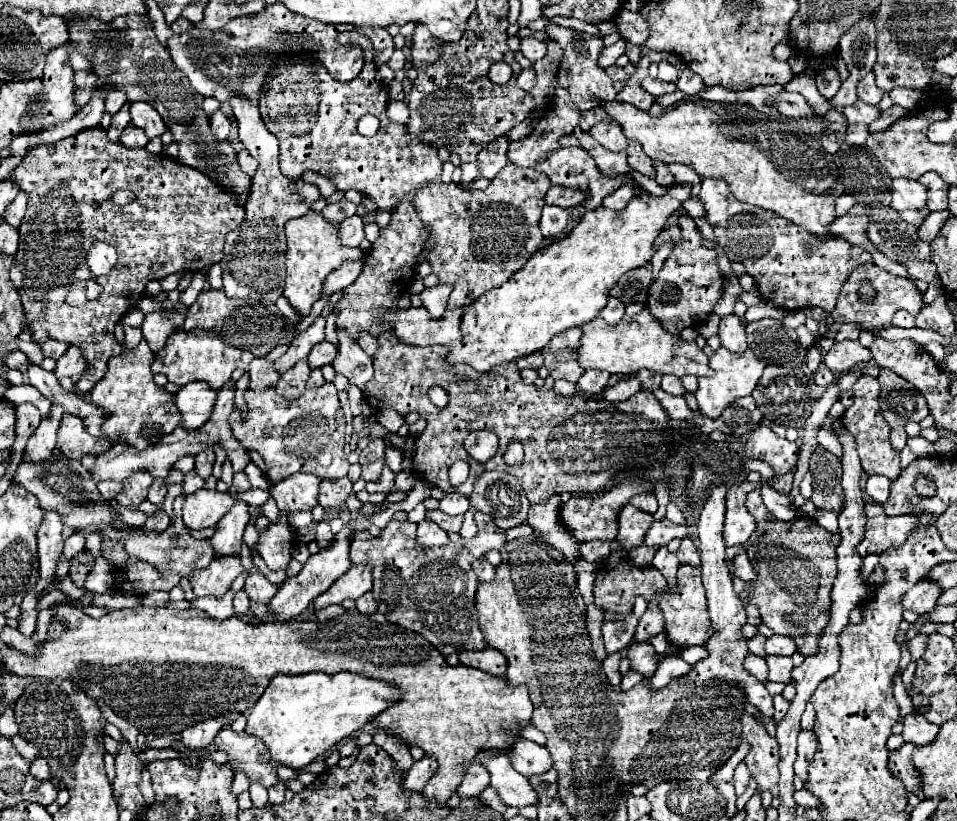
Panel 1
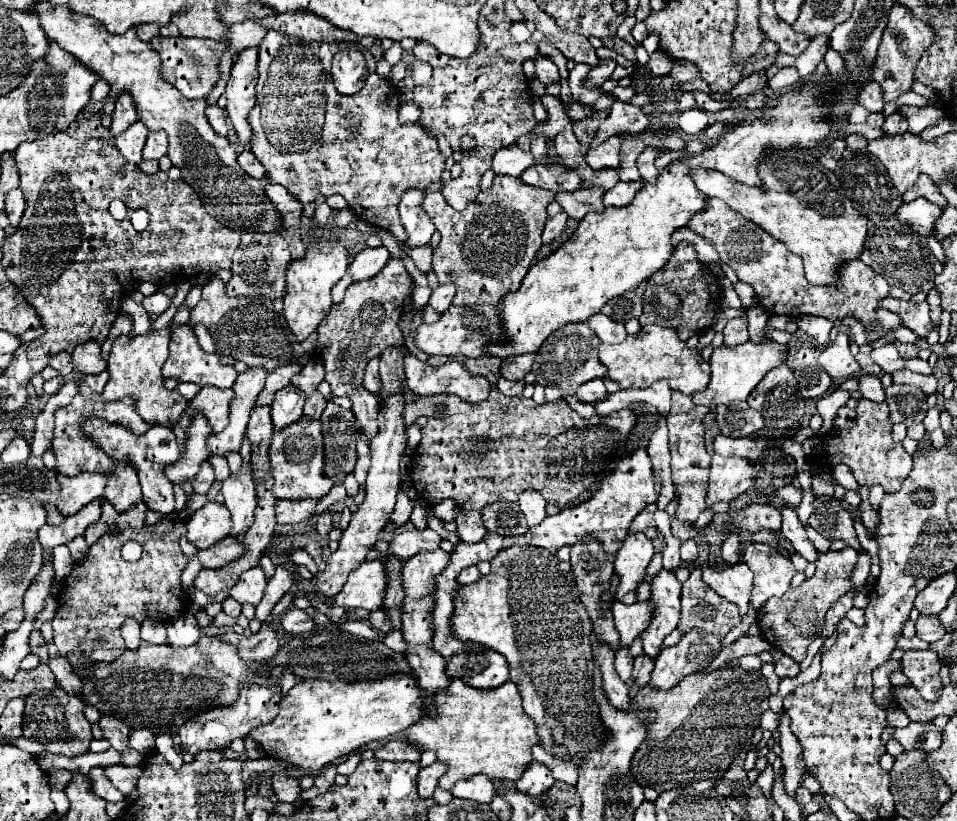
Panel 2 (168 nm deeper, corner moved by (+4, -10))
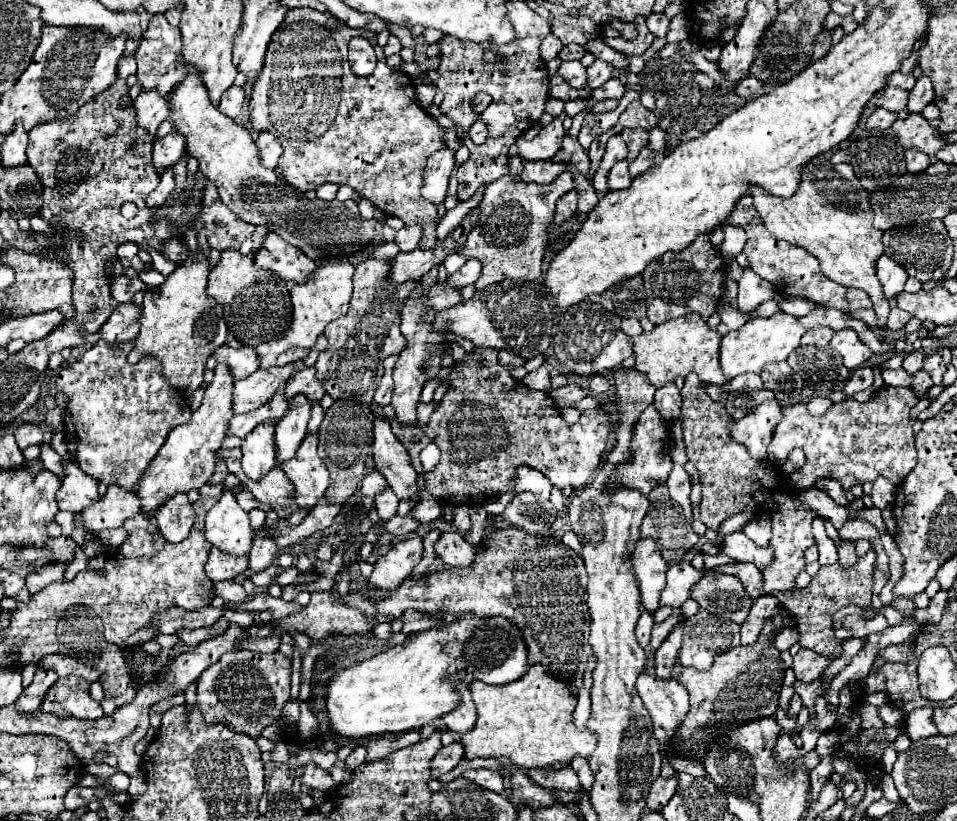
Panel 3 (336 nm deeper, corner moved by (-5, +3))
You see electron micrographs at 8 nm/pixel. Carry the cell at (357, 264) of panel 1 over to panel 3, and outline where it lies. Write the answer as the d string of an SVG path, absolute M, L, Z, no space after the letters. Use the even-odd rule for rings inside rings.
M413 224L413 226L405 226L397 232L397 238L395 238L395 244L399 246L401 252L411 252L419 246L423 238L423 226L421 224Z

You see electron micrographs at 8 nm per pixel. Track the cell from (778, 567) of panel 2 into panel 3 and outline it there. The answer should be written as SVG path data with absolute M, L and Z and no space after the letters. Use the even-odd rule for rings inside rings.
M695 373L685 377L685 383L681 389L683 414L683 436L685 436L685 450L687 458L695 464L701 486L703 486L703 500L701 500L701 522L719 532L721 524L743 512L745 506L753 508L751 520L757 520L761 516L771 520L771 540L769 545L775 548L775 560L771 568L765 572L767 578L763 578L763 590L775 592L775 590L793 590L795 588L795 576L805 568L805 550L815 544L815 536L811 532L811 522L819 516L815 510L811 510L807 504L801 504L797 500L797 494L791 494L791 486L781 474L781 470L775 464L769 462L757 462L751 458L745 446L737 444L731 438L729 422L733 420L723 404L713 402L706 390L701 388Z

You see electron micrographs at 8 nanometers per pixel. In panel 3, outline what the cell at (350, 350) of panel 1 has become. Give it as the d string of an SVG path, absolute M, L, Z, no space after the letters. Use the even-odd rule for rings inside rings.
M375 420L373 462L375 468L387 478L399 500L413 500L421 492L417 484L417 472L411 466L405 446L391 432L389 420Z

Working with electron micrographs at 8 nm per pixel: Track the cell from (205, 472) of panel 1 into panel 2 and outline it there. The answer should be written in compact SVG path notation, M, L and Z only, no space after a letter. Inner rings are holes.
M204 461L202 467L200 467L200 471L198 471L198 475L196 475L194 481L192 481L194 493L204 495L204 493L210 489L212 483L214 483L214 467L210 465L210 461Z

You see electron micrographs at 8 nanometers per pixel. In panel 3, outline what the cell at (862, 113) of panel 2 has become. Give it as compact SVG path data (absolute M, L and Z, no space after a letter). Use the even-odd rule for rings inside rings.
M887 86L879 94L877 106L885 108L885 110L891 110L891 112L901 112L907 106L907 98L909 98L909 92L907 90L897 88L897 86Z

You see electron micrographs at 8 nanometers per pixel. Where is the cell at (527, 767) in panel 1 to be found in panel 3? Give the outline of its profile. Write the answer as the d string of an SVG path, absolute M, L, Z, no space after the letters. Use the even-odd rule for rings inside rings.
M571 766L561 770L529 770L527 772L535 784L549 790L565 790L565 792L579 792L581 784L577 774L571 770Z

